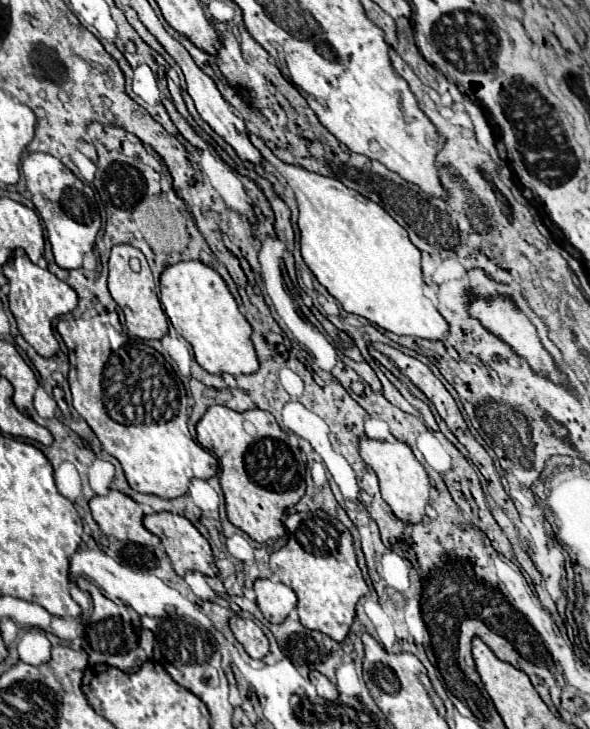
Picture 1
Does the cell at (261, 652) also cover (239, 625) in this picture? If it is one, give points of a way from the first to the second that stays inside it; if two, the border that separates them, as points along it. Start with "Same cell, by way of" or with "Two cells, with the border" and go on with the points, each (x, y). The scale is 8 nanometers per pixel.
Same cell, by way of (257, 654), (244, 638)

